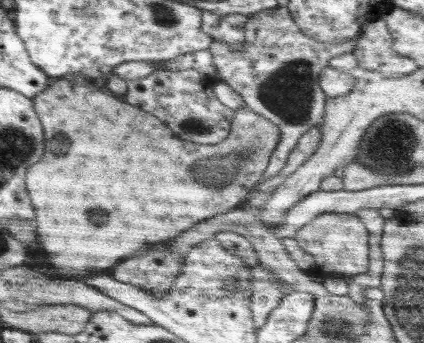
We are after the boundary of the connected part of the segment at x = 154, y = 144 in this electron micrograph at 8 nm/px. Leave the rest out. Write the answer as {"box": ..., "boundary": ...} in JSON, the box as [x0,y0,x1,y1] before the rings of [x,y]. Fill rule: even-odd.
{"box":[27,83,280,277],"boundary":[[[50,83],[49,88],[44,89],[39,95],[32,98],[34,101],[35,111],[43,123],[45,129],[45,155],[37,165],[31,165],[31,169],[27,169],[27,191],[31,197],[31,203],[35,207],[35,225],[37,225],[37,233],[39,233],[39,243],[41,243],[41,251],[45,261],[51,265],[51,269],[55,271],[55,275],[59,277],[85,277],[91,273],[103,273],[103,271],[111,271],[111,269],[124,258],[140,253],[141,245],[145,243],[159,242],[167,243],[186,229],[194,227],[199,221],[203,221],[218,215],[223,215],[233,208],[239,207],[248,199],[250,192],[255,188],[255,185],[261,180],[268,163],[270,155],[275,153],[275,148],[280,140],[279,128],[265,119],[262,115],[251,111],[247,107],[242,107],[234,112],[234,118],[230,127],[229,135],[215,145],[199,144],[193,145],[189,141],[181,141],[179,137],[175,137],[171,133],[171,129],[167,127],[158,117],[153,117],[153,114],[143,111],[141,108],[129,105],[127,102],[119,101],[113,95],[105,95],[99,93],[99,89],[95,89],[93,85],[81,85],[81,89],[77,87],[77,93],[53,93],[53,83]],[[197,159],[205,159],[203,163],[207,165],[207,169],[203,169],[207,175],[215,177],[211,183],[203,183],[199,181],[199,177],[191,177],[191,165],[195,165]],[[95,209],[95,223],[89,219],[89,211]]]}

